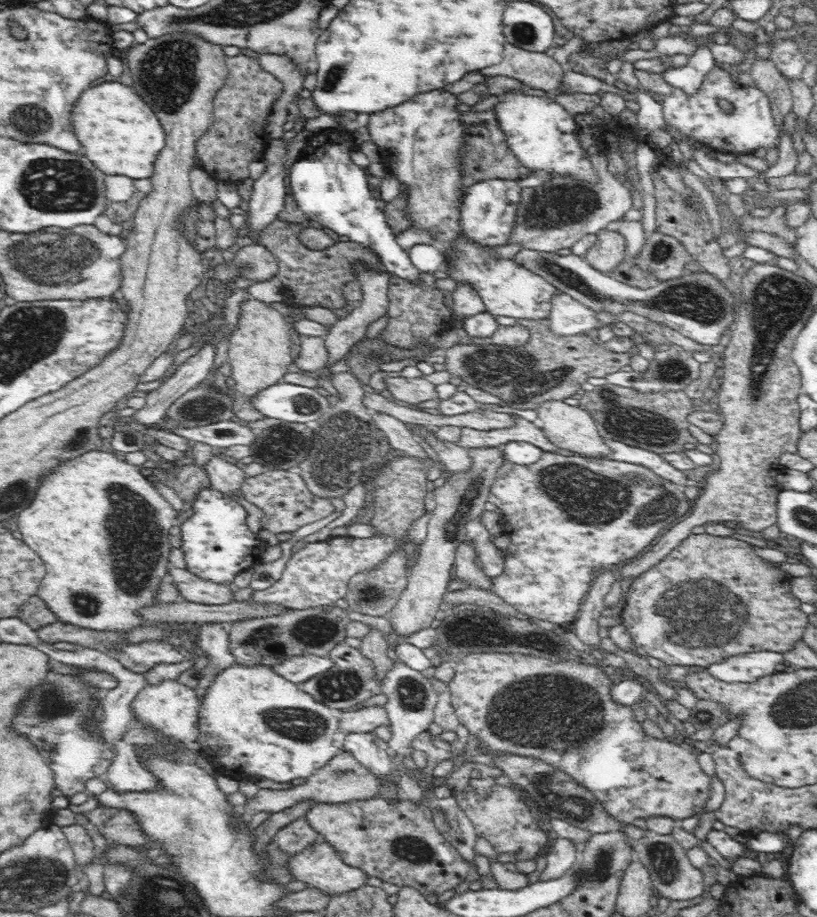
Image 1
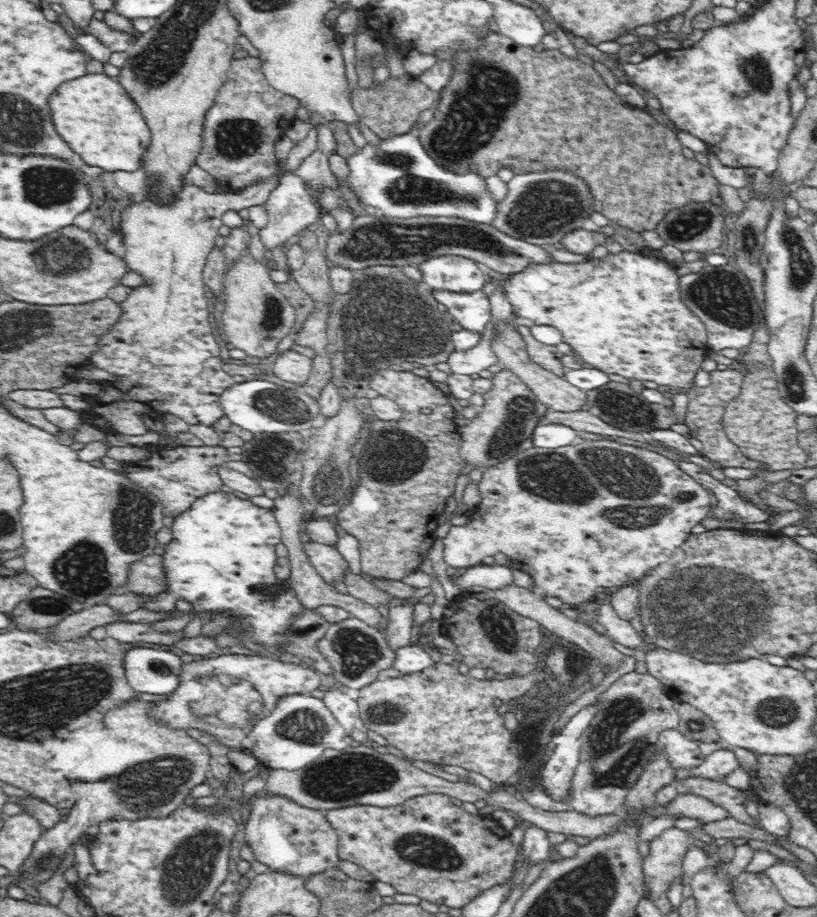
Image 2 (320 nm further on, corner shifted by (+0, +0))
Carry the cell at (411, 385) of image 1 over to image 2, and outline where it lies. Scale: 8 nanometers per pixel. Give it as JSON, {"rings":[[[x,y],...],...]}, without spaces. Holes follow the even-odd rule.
{"rings":[[[382,369],[369,378],[373,394],[386,396],[396,402],[402,411],[399,420],[375,420],[369,424],[370,434],[358,458],[358,473],[361,479],[353,488],[349,504],[342,508],[334,518],[342,533],[358,539],[360,548],[361,572],[369,579],[384,578],[402,580],[407,574],[418,569],[427,557],[436,539],[437,517],[445,510],[447,498],[455,492],[455,482],[462,472],[464,462],[459,458],[461,442],[458,427],[451,420],[454,409],[448,397],[429,378],[412,372],[396,372]]]}

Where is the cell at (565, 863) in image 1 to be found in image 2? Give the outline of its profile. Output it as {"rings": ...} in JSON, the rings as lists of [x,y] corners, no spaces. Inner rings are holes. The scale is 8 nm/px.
{"rings":[[[636,671],[620,676],[612,685],[597,697],[597,707],[591,723],[579,736],[580,758],[575,769],[571,786],[573,787],[569,806],[576,812],[590,816],[610,814],[618,811],[624,804],[624,798],[647,765],[659,754],[658,742],[660,733],[678,726],[678,715],[673,713],[668,692],[661,682],[650,673],[641,674]]]}

